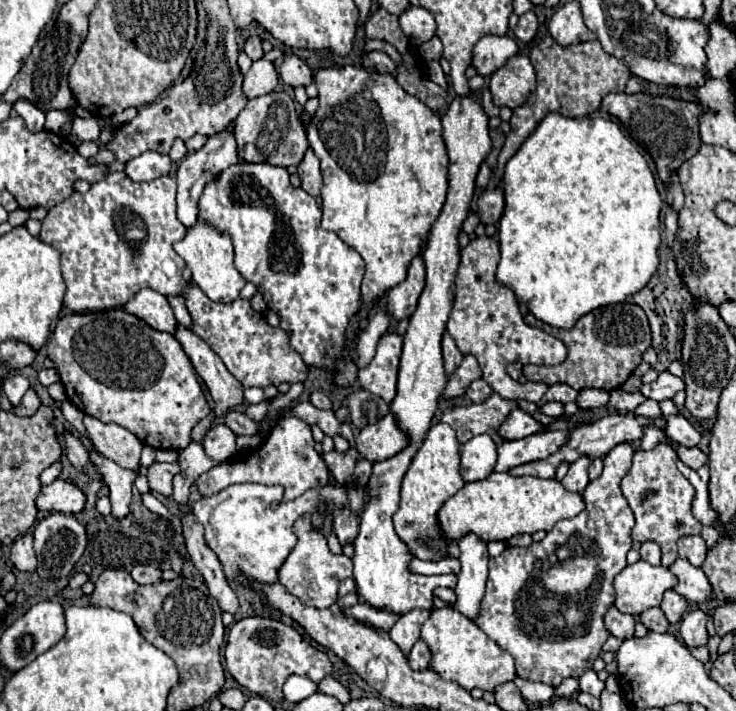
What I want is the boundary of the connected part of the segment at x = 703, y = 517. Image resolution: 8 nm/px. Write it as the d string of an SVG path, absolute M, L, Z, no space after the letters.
M677 460L677 468L683 472L683 476L695 486L697 490L697 496L693 500L693 514L699 518L701 524L715 524L717 522L717 514L715 510L711 510L711 504L709 504L709 492L707 492L707 484L699 478L699 474L695 470L691 470L689 466L685 466L681 460Z

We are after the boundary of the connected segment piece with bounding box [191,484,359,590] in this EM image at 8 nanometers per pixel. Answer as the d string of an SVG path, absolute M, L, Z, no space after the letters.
M235 484L221 490L215 496L201 498L191 506L191 514L205 528L205 542L217 554L225 578L253 590L251 582L273 584L277 580L277 570L285 562L287 554L293 550L297 536L291 526L305 512L313 512L315 526L321 526L325 516L319 514L319 502L333 504L333 532L339 536L341 544L353 542L359 532L359 514L351 514L347 504L347 488L337 484L327 484L321 490L309 490L293 502L281 502L279 508L271 508L271 502L283 500L281 486L263 486L263 484Z

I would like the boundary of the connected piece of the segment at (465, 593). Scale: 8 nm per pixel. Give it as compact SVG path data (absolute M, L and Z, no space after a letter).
M467 534L467 538L459 540L459 582L455 586L455 606L463 616L469 620L475 620L479 616L479 606L485 594L485 582L487 582L487 544L479 542L475 534Z

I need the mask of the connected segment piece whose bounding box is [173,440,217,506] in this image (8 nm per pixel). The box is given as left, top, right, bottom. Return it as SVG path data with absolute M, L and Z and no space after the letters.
M193 440L189 442L187 448L177 450L177 454L179 454L177 464L181 466L181 472L175 474L175 478L173 478L173 498L177 504L185 506L191 484L199 478L199 474L207 472L217 462L211 462L211 458L207 458L207 454L203 454L203 446Z

